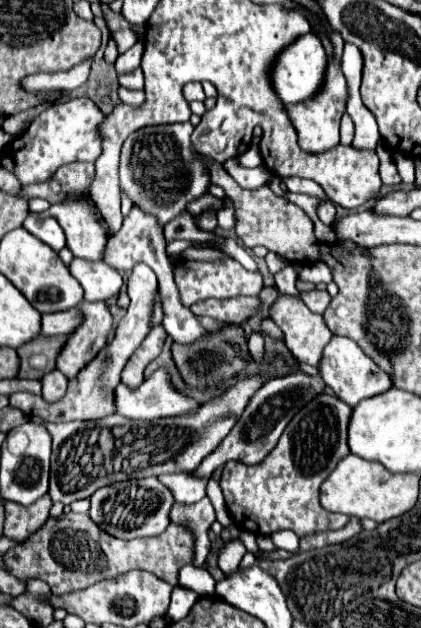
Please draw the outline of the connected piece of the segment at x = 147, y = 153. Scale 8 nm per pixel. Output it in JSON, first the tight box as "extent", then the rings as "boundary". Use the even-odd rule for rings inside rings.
{"extent":[118,122,210,226],"boundary":[[[190,122],[168,124],[168,126],[144,126],[132,132],[132,136],[128,136],[128,140],[124,140],[122,144],[120,168],[118,168],[120,188],[130,198],[134,208],[144,208],[144,212],[156,216],[156,220],[160,220],[162,226],[166,226],[182,212],[188,212],[186,208],[188,202],[208,194],[208,188],[210,188],[210,174],[204,172],[204,156],[200,156],[190,144],[192,130],[194,128]]]}

